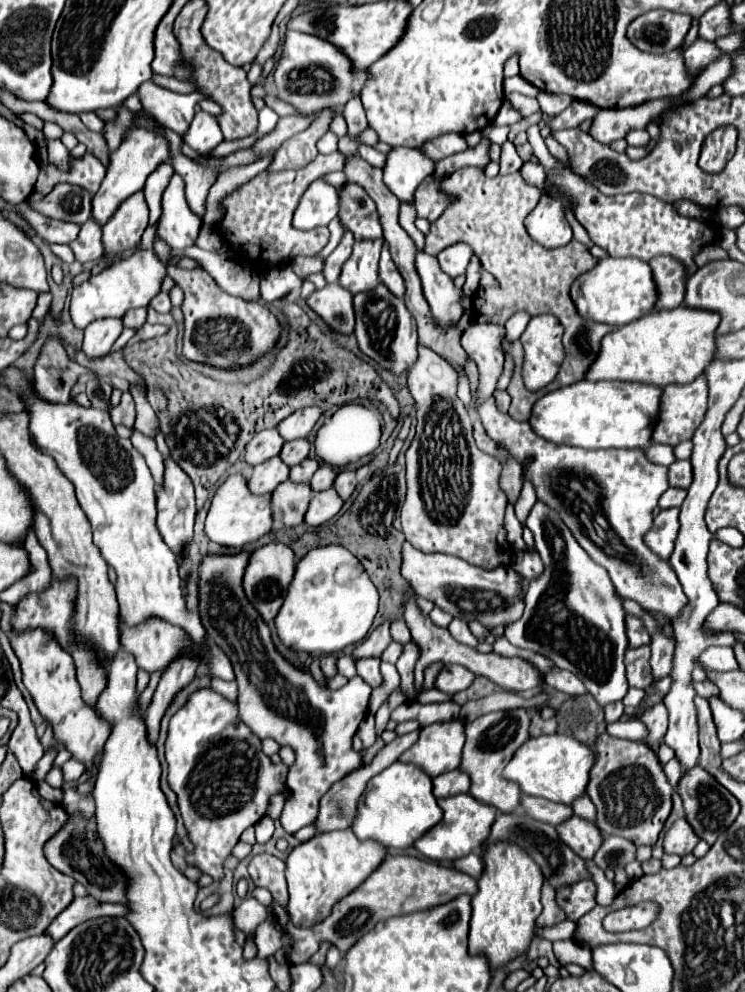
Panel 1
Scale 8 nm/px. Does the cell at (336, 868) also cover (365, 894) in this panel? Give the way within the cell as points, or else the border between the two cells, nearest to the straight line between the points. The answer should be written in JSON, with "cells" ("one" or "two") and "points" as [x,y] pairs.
{"cells":"two","points":[[317,924],[326,919],[332,912],[332,907],[366,881],[385,862],[386,857],[389,856]]}

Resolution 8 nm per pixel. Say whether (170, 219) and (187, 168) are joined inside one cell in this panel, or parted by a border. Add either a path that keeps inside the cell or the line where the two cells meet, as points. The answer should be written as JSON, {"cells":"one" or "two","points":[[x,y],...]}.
{"cells":"two","points":[[175,172],[178,172],[182,179],[184,179],[188,207],[191,207],[191,210],[202,220]]}

